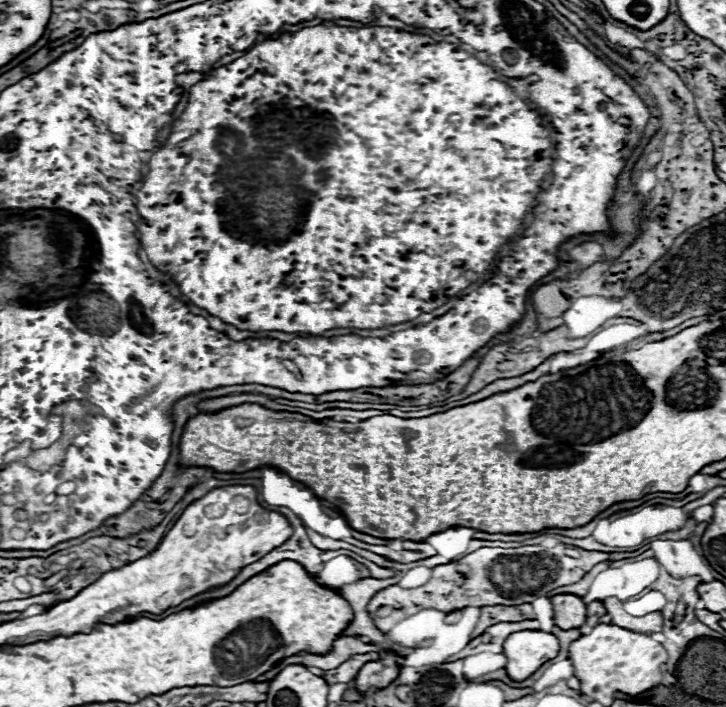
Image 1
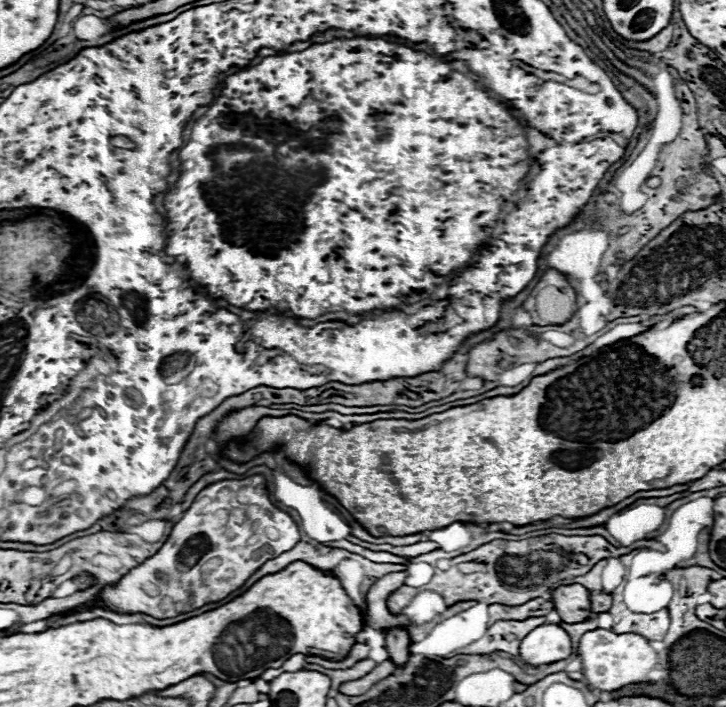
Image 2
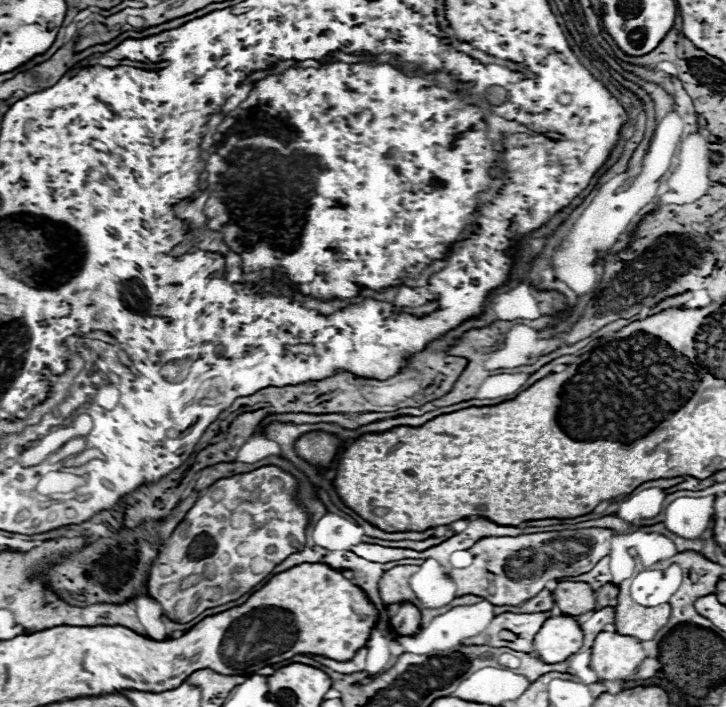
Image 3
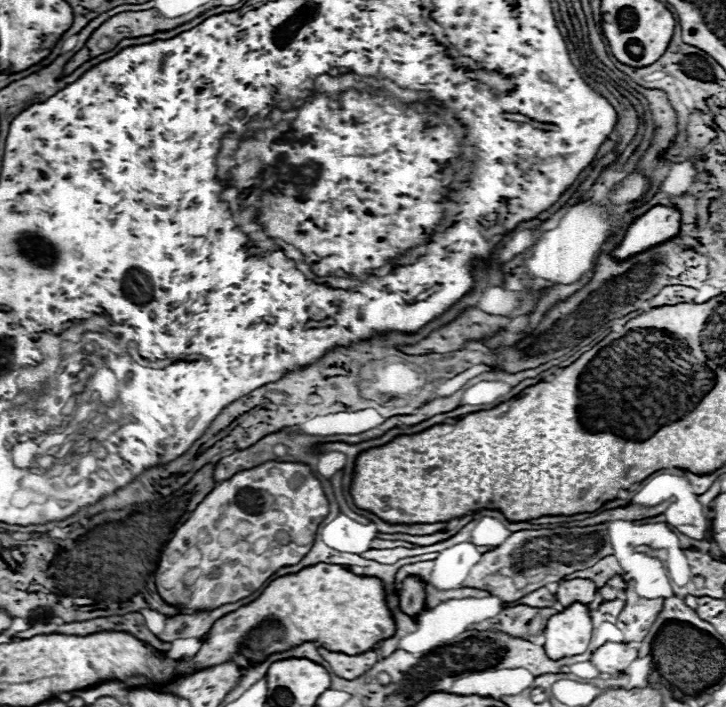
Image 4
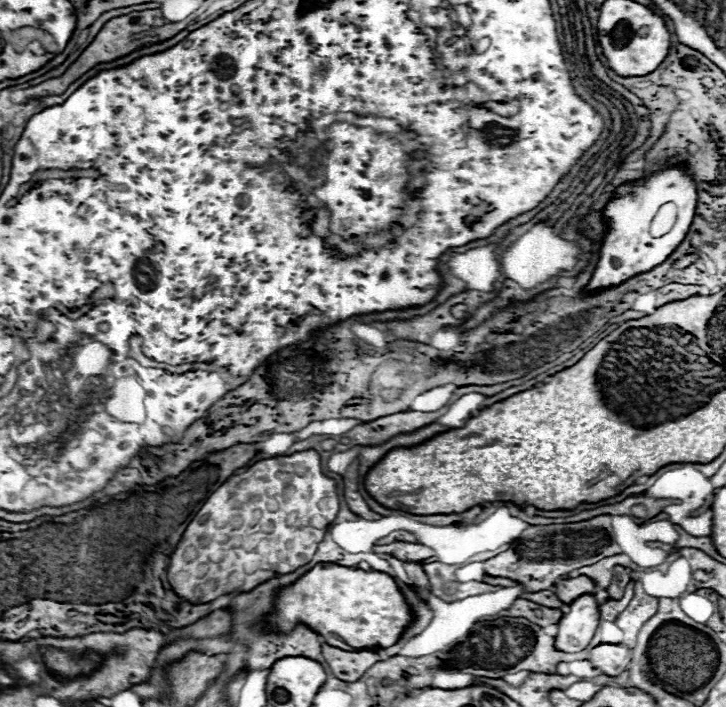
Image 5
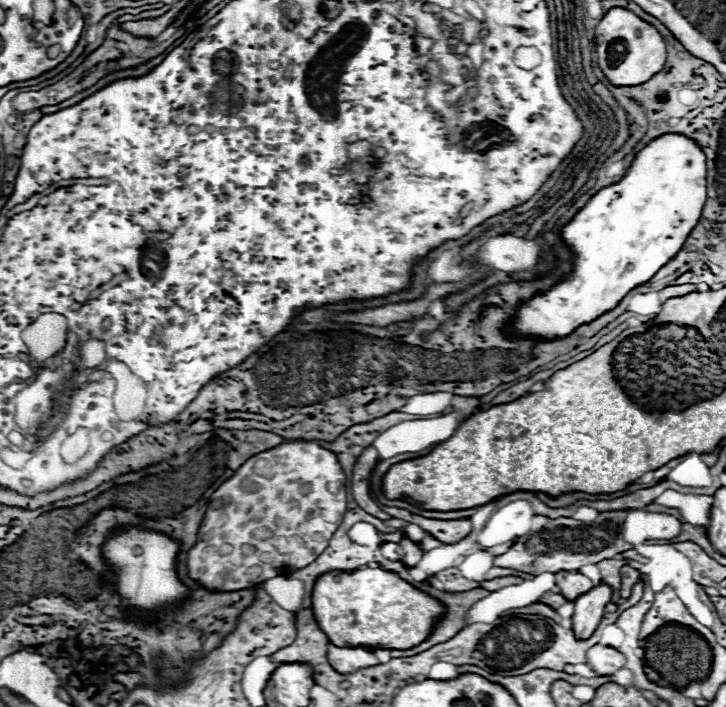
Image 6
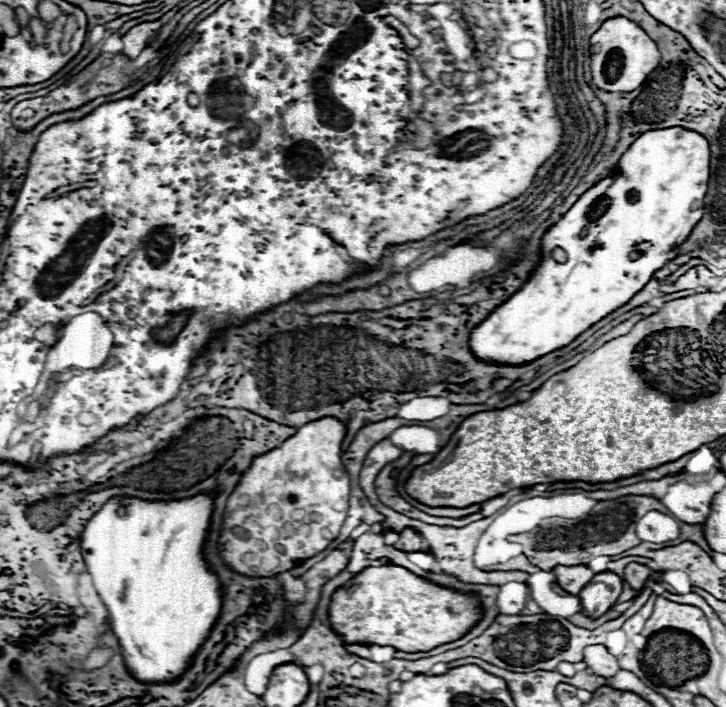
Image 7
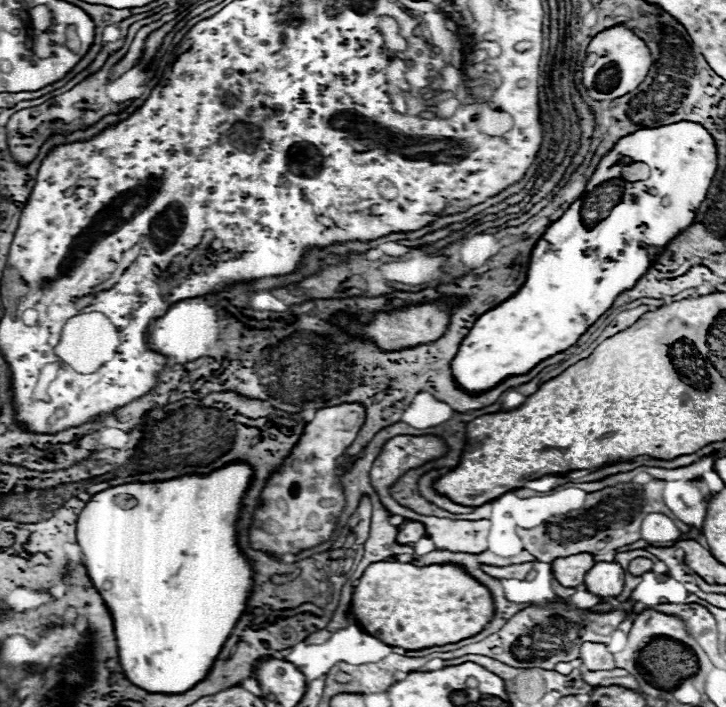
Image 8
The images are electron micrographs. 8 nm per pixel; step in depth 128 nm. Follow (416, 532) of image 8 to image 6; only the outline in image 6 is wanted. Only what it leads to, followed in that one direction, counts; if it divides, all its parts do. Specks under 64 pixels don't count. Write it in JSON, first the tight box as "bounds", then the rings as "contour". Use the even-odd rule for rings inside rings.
{"bounds":[396,536,422,566],"contour":[[[402,536],[402,540],[398,542],[396,552],[400,554],[400,560],[404,564],[408,564],[408,566],[416,566],[418,560],[422,558],[422,548],[416,542],[412,542],[410,538],[406,538],[406,536]]]}

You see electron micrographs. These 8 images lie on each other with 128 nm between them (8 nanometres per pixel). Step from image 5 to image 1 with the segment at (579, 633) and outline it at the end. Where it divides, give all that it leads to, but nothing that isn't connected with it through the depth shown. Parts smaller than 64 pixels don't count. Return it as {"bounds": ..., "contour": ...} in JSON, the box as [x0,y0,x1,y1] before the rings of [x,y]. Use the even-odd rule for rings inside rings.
{"bounds":[504,630,560,680],"contour":[[[524,630],[510,634],[504,642],[504,654],[508,658],[506,670],[512,680],[526,680],[544,662],[556,658],[560,652],[560,642],[550,632]]]}

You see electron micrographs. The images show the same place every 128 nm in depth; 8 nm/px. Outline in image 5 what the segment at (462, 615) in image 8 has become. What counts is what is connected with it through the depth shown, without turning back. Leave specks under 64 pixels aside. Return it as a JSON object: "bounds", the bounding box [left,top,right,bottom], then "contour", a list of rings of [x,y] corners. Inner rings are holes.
{"bounds":[270,564,414,650],"contour":[[[316,564],[296,584],[280,592],[276,608],[276,614],[270,616],[272,628],[290,632],[302,622],[322,634],[328,644],[342,650],[394,646],[414,620],[412,608],[390,574],[376,570],[364,572],[338,564]]]}

